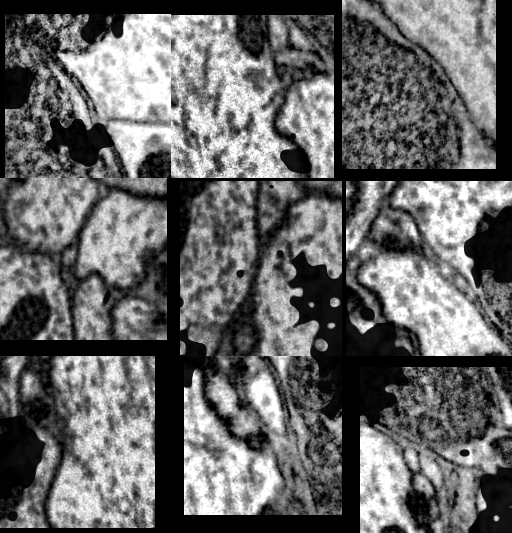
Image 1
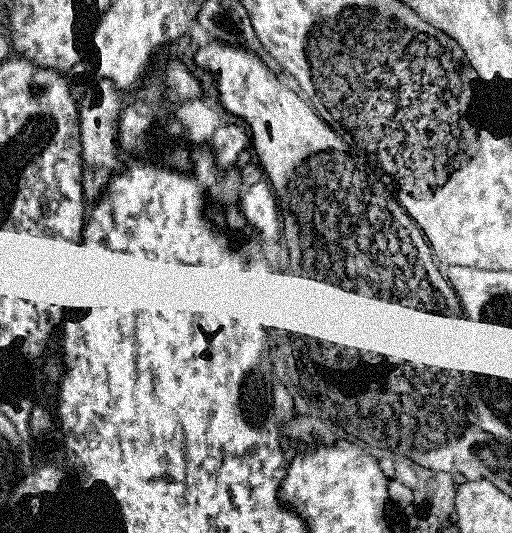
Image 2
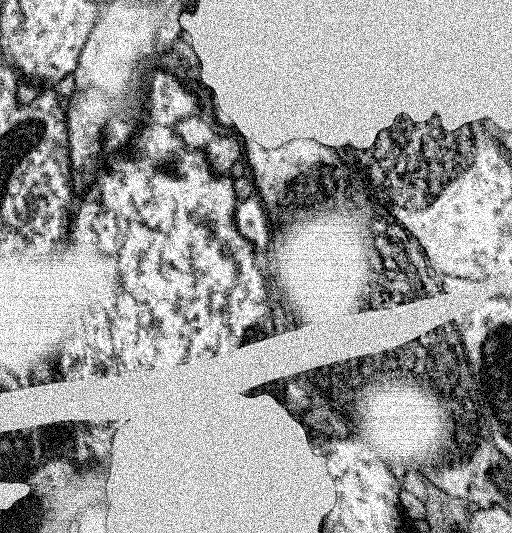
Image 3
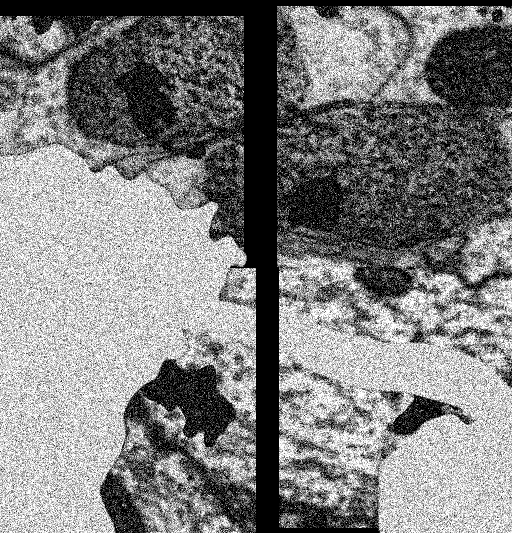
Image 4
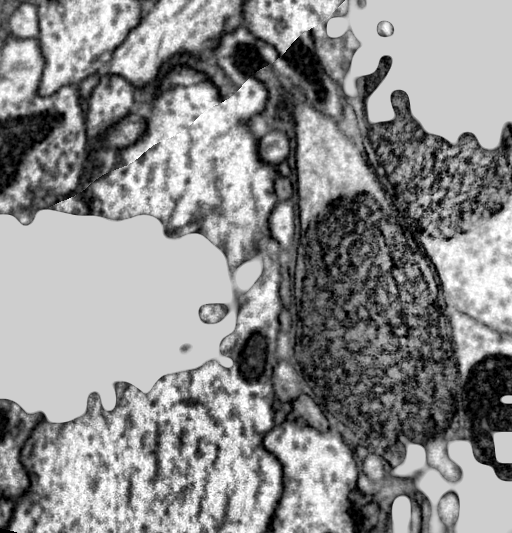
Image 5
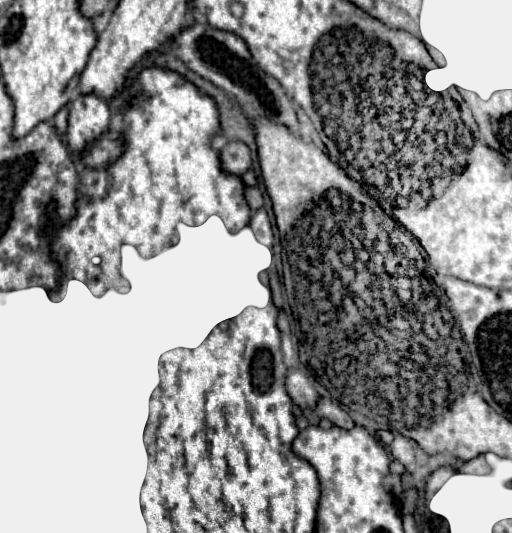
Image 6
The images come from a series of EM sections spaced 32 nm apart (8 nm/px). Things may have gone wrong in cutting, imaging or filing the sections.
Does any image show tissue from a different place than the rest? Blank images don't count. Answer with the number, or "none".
none

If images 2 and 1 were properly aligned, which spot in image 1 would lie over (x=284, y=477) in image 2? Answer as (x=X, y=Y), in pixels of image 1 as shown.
(x=283, y=102)

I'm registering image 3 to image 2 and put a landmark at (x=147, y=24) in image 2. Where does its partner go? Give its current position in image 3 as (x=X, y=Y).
(x=134, y=41)

